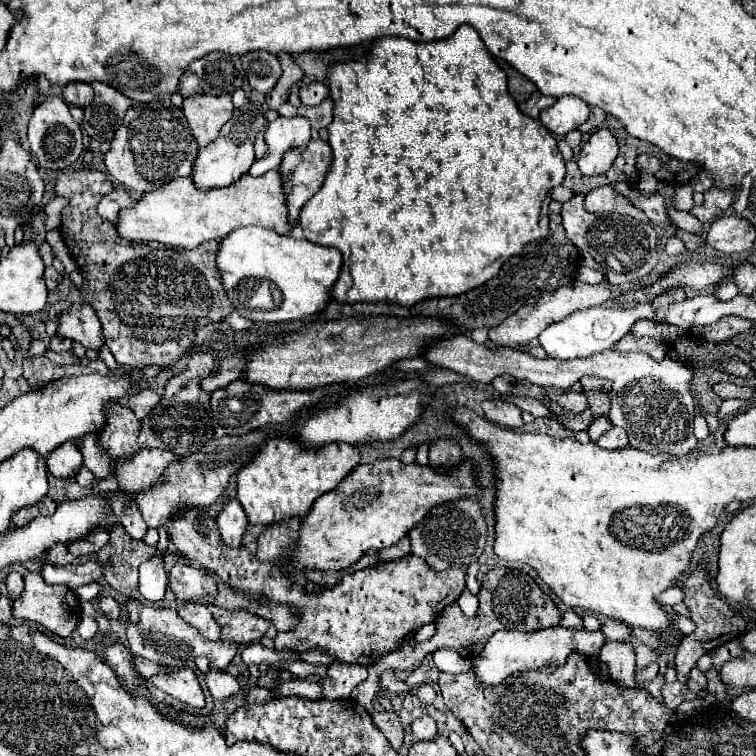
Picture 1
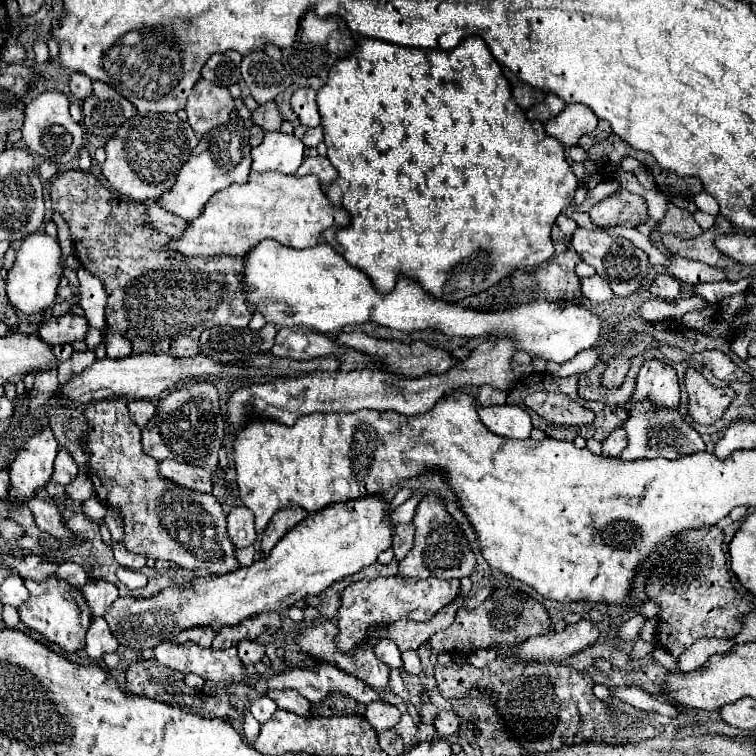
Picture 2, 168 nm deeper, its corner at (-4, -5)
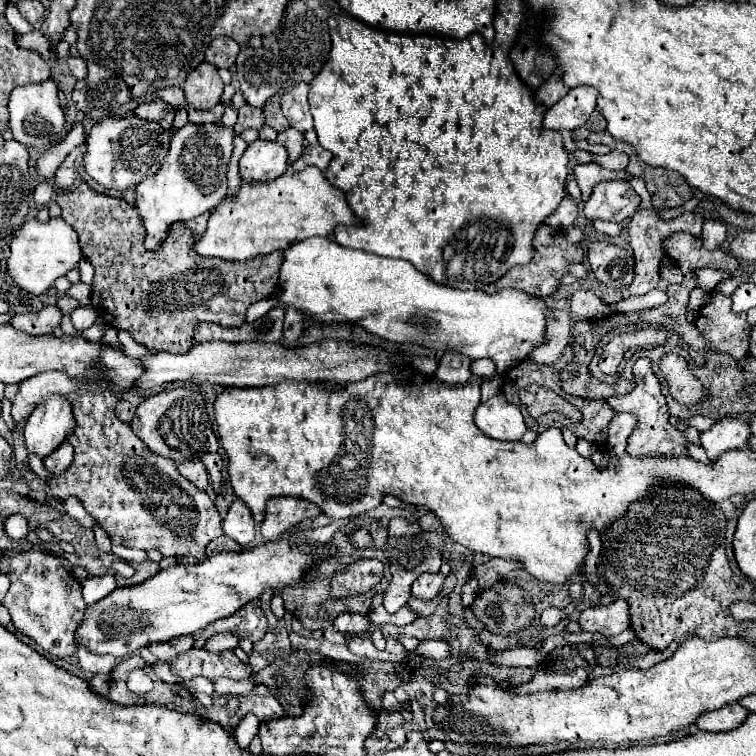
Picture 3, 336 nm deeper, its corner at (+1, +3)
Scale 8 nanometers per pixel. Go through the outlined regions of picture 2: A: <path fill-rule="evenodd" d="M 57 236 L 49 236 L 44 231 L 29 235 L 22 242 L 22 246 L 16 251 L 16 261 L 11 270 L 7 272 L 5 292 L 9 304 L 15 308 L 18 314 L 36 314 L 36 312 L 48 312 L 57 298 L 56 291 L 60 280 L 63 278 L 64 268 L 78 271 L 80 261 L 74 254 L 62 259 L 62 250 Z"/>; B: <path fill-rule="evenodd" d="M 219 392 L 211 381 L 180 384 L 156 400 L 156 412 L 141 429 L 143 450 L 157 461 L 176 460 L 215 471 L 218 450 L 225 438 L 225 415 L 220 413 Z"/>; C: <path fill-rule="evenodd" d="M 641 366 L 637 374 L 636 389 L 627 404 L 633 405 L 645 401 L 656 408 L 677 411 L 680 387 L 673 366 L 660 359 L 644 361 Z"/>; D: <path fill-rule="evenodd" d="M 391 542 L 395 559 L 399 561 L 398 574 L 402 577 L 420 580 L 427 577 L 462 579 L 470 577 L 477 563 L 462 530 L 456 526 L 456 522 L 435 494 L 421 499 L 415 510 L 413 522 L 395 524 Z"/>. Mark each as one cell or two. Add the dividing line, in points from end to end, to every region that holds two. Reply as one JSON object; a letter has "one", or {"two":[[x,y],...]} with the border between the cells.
{"A":"one","B":"one","C":"one","D":{"two":[[413,522],[414,532],[411,548],[399,561]]}}

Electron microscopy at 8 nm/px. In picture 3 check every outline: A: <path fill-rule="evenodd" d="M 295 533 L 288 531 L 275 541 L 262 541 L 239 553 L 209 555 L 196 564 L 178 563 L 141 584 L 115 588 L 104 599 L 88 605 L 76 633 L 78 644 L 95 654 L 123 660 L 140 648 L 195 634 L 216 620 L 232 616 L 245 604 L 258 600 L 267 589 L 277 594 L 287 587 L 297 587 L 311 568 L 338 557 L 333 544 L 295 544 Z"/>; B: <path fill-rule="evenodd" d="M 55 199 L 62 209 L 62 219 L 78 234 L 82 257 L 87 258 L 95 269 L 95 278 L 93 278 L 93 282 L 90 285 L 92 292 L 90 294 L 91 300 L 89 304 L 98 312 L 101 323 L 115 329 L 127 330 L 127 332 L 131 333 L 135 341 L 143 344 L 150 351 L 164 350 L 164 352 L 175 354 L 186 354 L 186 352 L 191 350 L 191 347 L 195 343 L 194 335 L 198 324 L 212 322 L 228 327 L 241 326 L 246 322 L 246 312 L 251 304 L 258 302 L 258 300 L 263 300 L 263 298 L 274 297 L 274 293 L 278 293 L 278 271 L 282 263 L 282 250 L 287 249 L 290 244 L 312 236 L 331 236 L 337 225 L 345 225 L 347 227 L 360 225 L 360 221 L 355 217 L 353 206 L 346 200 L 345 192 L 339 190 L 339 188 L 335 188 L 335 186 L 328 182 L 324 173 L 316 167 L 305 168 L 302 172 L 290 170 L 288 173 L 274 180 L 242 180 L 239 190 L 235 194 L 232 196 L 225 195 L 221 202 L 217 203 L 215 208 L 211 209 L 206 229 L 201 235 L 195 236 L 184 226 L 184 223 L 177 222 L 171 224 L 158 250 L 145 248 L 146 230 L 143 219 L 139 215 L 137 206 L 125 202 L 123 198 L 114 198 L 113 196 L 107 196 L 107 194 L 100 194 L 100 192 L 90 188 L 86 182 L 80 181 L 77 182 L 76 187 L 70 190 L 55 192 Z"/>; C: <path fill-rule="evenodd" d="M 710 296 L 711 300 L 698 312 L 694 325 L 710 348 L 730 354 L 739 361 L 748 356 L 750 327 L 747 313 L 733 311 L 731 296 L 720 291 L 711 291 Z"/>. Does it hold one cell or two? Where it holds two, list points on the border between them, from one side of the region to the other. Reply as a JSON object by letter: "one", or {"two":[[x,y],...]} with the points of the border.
{"A":"one","B":{"two":[[195,236],[192,247],[203,256],[244,260],[274,250],[281,251]]},"C":"one"}

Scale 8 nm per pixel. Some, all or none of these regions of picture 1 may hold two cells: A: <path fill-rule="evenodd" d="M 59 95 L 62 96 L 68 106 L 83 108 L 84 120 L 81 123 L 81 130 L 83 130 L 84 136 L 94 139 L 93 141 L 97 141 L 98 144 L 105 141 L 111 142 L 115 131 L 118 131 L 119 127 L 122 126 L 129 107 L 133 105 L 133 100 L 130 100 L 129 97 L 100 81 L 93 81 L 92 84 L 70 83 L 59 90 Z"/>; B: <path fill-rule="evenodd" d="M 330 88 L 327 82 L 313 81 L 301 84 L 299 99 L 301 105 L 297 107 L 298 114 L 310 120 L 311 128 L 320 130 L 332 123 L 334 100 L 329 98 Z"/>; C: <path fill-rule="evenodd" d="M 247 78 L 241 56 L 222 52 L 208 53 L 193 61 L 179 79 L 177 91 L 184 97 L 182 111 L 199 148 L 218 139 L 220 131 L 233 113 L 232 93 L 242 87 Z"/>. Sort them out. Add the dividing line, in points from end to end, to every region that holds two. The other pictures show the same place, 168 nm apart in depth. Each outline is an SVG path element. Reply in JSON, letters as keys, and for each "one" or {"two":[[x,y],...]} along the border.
{"A":{"two":[[91,84],[93,98],[86,106],[82,107]]},"B":{"two":[[328,98],[323,99],[316,105],[301,104]]},"C":{"two":[[230,96],[227,93],[219,95],[198,93],[184,98]]}}

